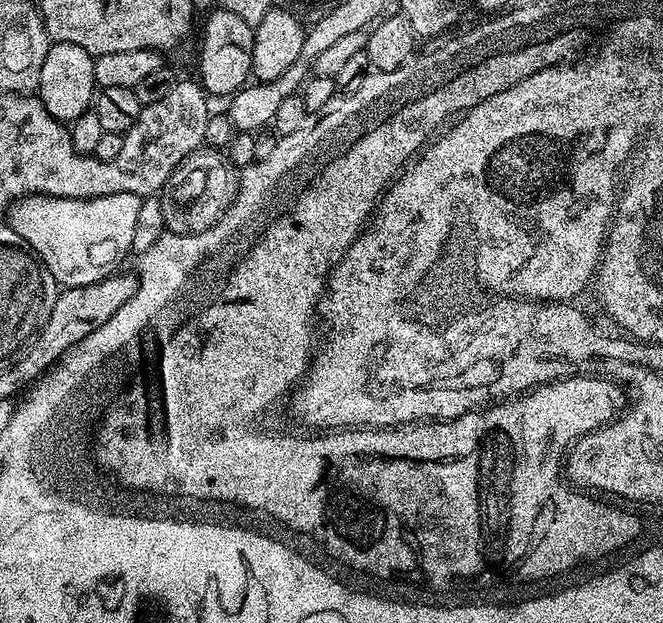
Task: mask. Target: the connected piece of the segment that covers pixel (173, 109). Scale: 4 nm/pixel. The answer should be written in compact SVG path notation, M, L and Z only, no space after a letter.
M197 84L175 85L158 102L141 107L139 118L126 133L122 162L107 162L104 168L112 172L112 194L133 193L141 198L157 195L176 166L205 141L210 115L208 98Z

